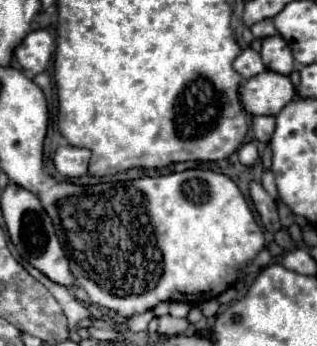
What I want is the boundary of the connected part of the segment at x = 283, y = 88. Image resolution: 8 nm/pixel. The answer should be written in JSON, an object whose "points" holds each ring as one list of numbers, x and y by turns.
{"points":[[264,70,254,78,248,78,240,100,250,114,270,114,276,116,288,102,294,100,294,86,288,76]]}

